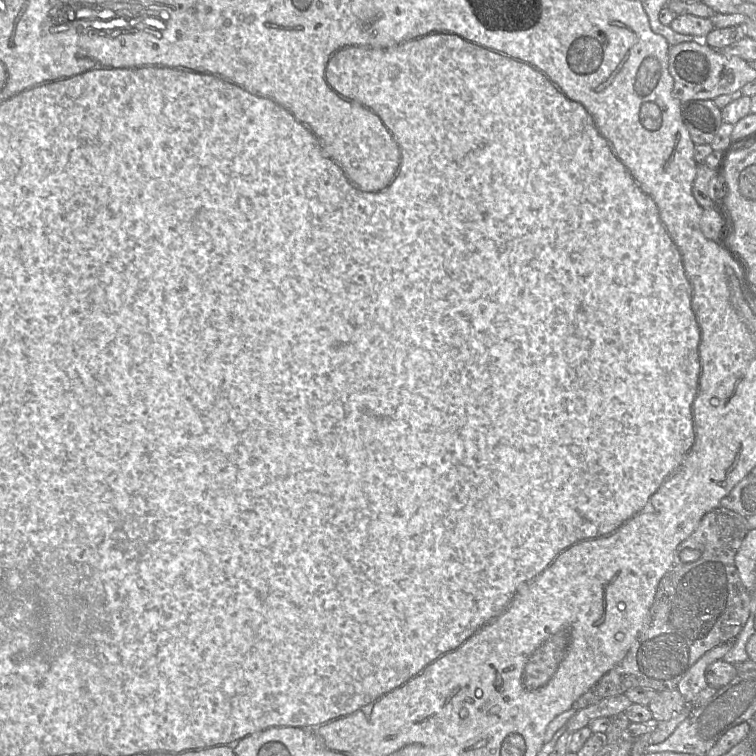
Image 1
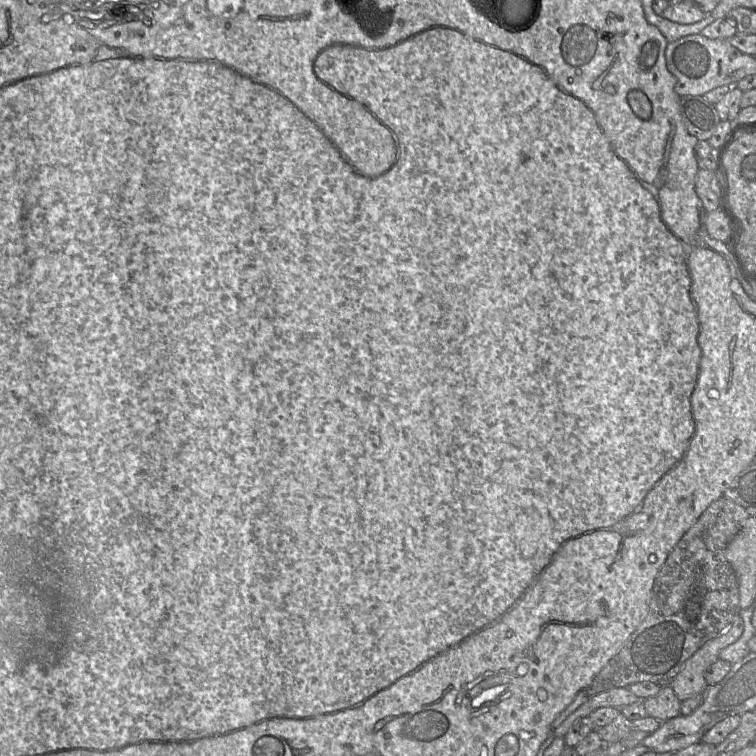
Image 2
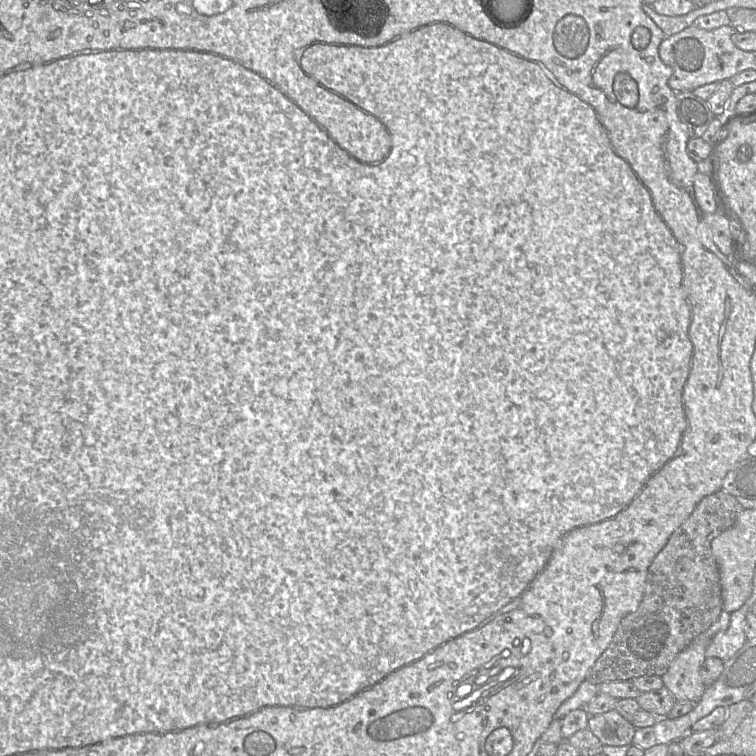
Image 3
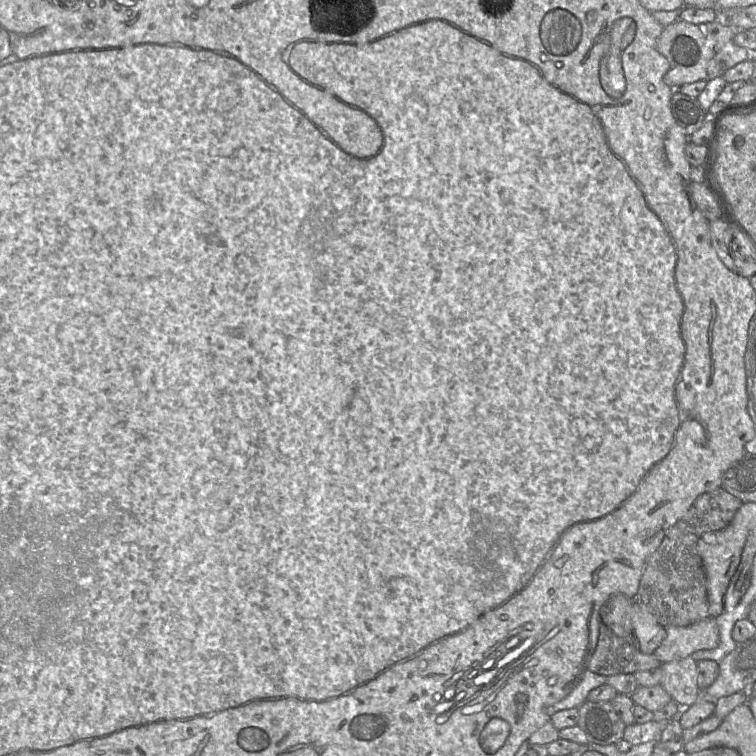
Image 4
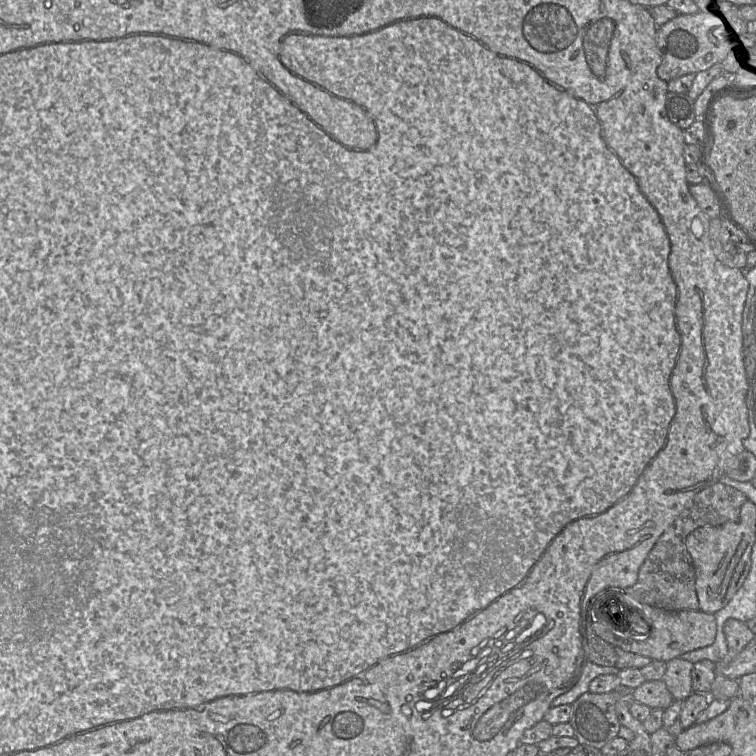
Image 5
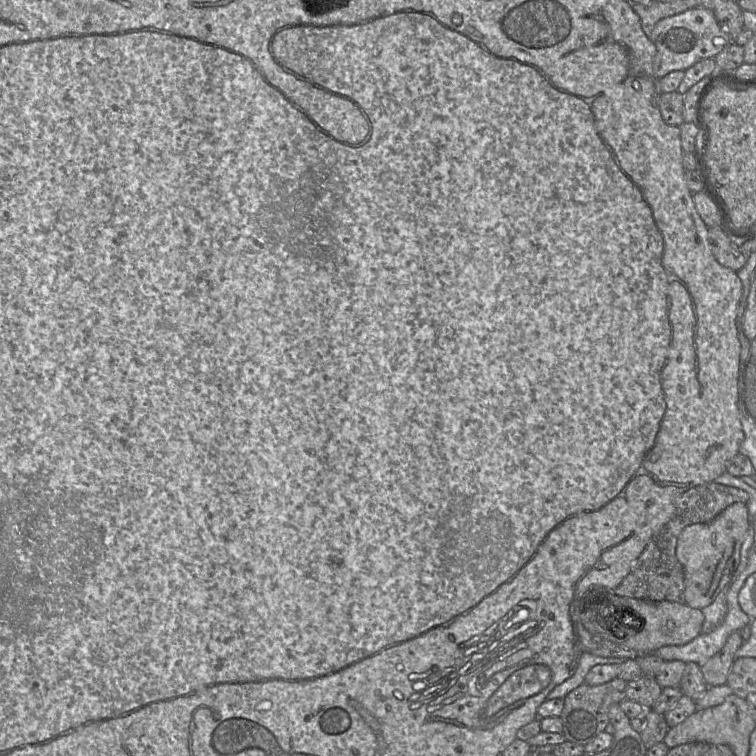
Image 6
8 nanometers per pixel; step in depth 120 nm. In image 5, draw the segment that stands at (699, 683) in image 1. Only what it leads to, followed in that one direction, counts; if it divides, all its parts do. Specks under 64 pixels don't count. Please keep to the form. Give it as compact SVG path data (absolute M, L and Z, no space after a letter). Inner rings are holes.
M674 658L667 662L662 681L676 701L684 701L693 693L691 673L693 663Z

